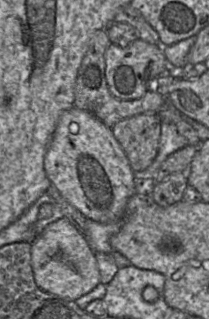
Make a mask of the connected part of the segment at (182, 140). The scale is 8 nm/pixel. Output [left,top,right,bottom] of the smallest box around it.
[134,121,188,178]

